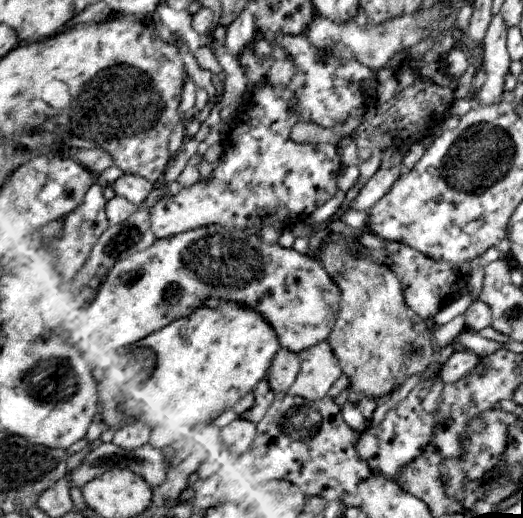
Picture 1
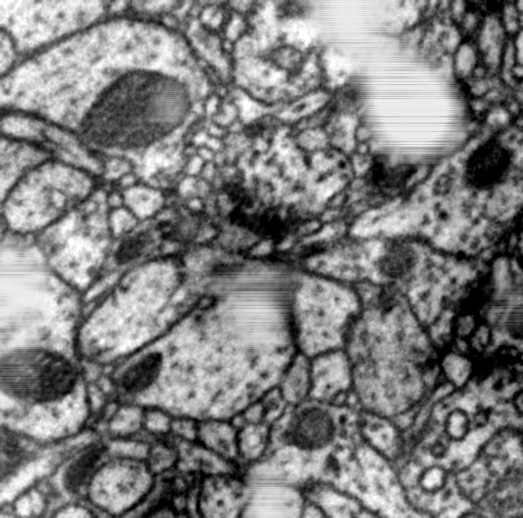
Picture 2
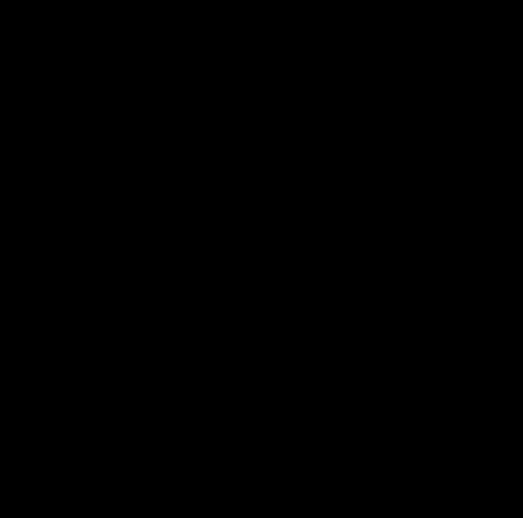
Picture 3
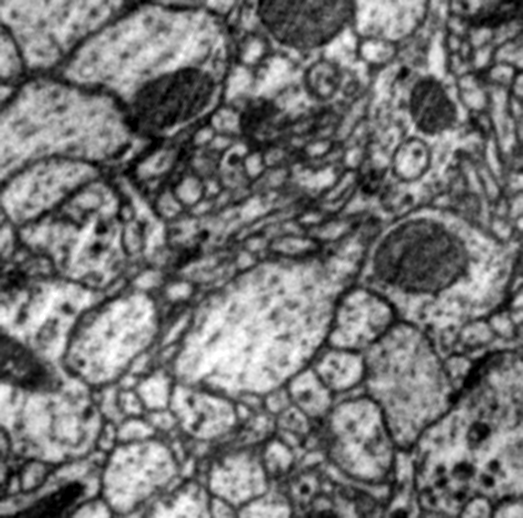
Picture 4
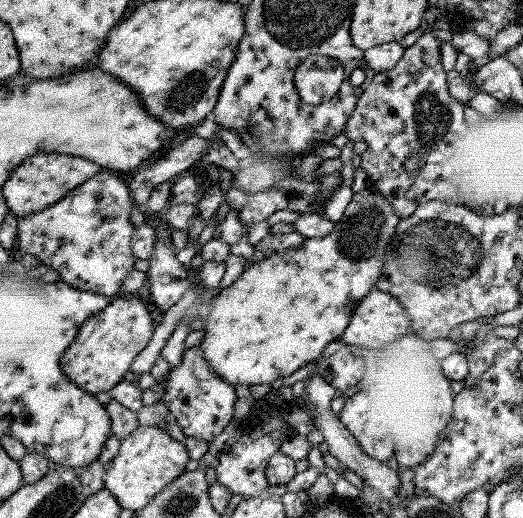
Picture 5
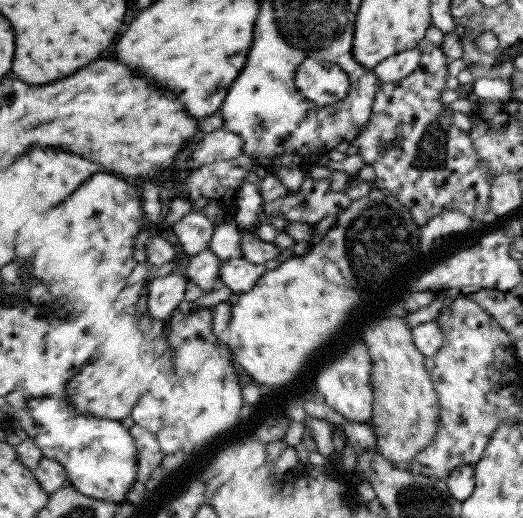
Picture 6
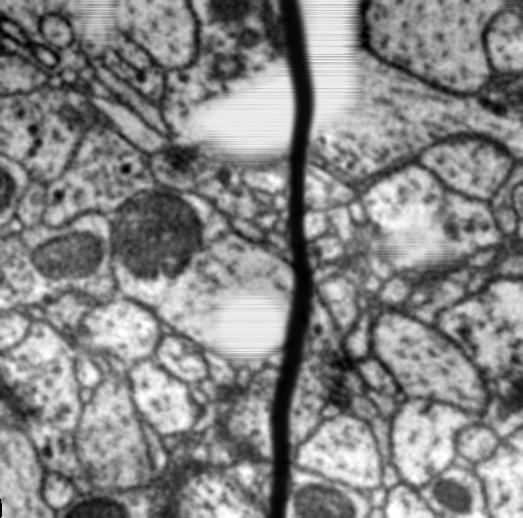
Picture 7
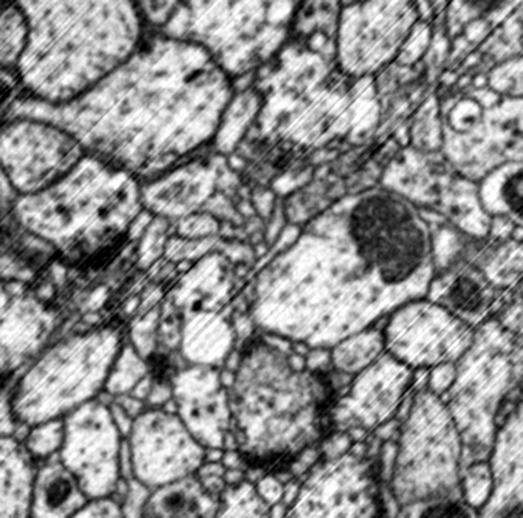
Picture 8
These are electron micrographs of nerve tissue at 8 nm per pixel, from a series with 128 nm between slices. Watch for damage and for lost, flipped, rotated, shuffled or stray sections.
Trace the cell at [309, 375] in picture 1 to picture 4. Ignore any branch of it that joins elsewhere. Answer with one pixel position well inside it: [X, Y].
[340, 370]

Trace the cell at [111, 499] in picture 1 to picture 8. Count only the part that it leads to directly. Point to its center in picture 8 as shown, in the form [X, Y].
[164, 451]

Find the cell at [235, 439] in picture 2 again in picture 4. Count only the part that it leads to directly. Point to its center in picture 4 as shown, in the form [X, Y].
[203, 415]

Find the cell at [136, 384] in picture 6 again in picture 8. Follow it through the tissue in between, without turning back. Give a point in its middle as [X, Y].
[76, 371]

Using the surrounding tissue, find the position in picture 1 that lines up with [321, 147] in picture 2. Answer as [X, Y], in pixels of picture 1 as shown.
[315, 140]

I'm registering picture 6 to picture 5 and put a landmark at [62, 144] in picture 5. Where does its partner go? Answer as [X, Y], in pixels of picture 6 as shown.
[61, 145]

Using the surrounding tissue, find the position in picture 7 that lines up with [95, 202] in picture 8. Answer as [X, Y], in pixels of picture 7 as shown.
[413, 202]

